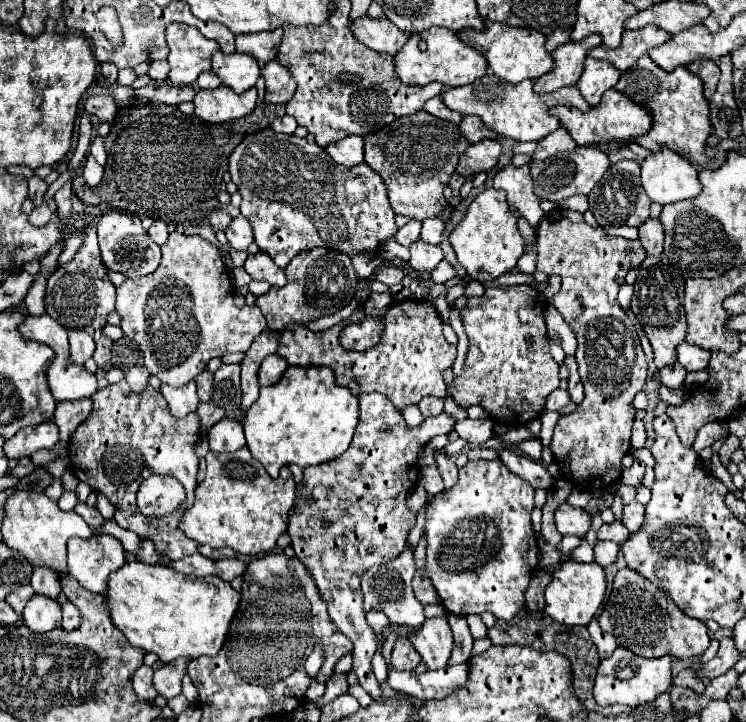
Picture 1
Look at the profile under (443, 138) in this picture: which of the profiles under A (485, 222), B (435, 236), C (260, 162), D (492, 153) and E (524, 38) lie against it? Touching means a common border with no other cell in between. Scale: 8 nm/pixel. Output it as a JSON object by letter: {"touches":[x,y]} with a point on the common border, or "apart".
{"A":"apart","B":{"touches":[430,218]},"C":{"touches":[384,185]},"D":{"touches":[460,156]},"E":"apart"}

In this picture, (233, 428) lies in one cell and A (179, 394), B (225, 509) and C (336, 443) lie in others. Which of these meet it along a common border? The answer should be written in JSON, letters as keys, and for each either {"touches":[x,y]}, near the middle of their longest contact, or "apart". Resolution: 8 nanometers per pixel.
{"A":"apart","B":{"touches":[227,452]},"C":{"touches":[243,433]}}

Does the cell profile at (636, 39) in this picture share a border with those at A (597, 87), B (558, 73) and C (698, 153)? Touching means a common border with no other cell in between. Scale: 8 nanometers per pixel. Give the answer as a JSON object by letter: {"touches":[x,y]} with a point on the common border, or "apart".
{"A":{"touches":[606,61]},"B":{"touches":[592,47]},"C":{"touches":[635,63]}}

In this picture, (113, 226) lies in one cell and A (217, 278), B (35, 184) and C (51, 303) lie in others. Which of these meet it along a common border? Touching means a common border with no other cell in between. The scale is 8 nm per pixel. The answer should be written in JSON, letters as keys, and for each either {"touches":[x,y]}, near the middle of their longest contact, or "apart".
{"A":{"touches":[149,273]},"B":"apart","C":{"touches":[98,246]}}

